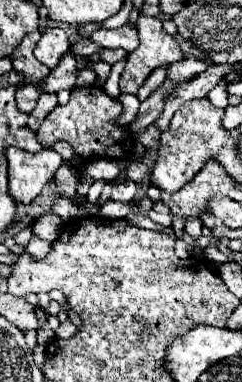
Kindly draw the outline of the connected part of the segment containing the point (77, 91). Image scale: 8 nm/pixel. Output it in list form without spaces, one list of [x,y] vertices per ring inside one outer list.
[[[75,87],[71,91],[71,99],[67,105],[59,105],[55,107],[45,121],[41,123],[39,131],[37,131],[37,141],[47,149],[51,147],[55,141],[67,141],[69,145],[73,145],[73,151],[77,153],[77,157],[87,163],[93,159],[129,159],[133,157],[133,147],[135,147],[135,137],[129,131],[127,125],[119,123],[119,117],[123,115],[123,105],[119,103],[119,99],[113,99],[105,93],[103,87]]]

